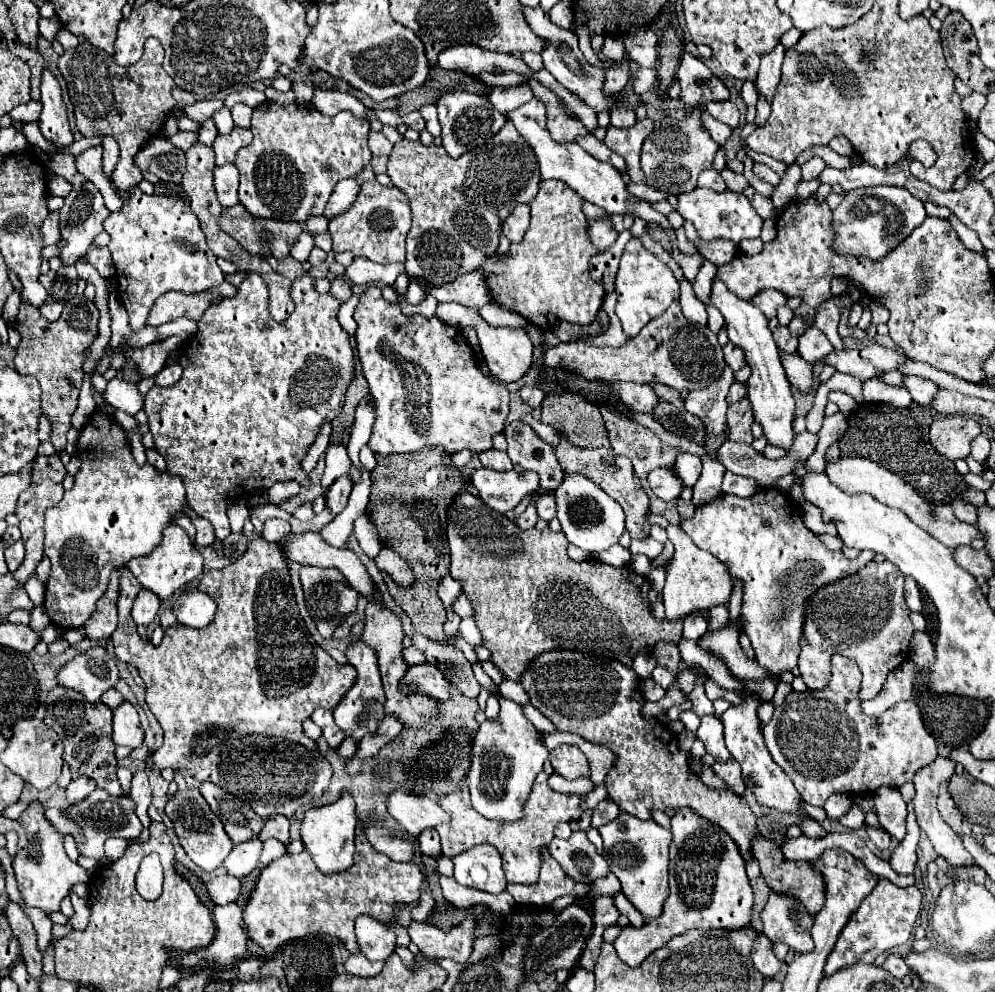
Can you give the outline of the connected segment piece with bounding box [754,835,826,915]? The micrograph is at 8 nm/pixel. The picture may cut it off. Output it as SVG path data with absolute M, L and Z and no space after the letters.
M764 835L754 839L754 857L760 861L760 871L762 871L770 889L798 897L812 915L816 915L822 909L822 903L826 901L824 879L812 861L788 861L788 859L784 859L780 847L774 841L766 839Z

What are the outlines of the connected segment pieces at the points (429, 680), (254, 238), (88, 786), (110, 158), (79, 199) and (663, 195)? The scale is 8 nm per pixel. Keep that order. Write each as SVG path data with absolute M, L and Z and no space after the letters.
M430 663L410 667L408 675L404 677L404 685L408 685L408 687L404 687L408 691L412 691L410 687L418 687L422 693L426 693L438 701L450 699L450 683L446 683L446 677L442 675L442 671L438 671L438 667L430 665Z
M240 203L234 207L224 207L220 215L220 227L234 237L250 255L258 257L276 257L284 259L290 255L290 247L296 243L298 235L302 233L300 223L290 223L290 221L278 221L278 219L258 219L246 211Z
M76 777L68 787L66 787L66 797L72 805L84 801L92 791L96 789L94 781L92 779L86 779L86 777Z
M104 137L102 141L102 147L104 147L104 171L106 173L112 173L118 159L120 159L120 153L118 153L118 145L112 137Z
M86 181L80 187L74 187L70 195L64 201L64 207L60 209L60 227L62 227L62 239L66 239L66 247L62 249L60 257L64 265L74 265L76 257L84 255L92 243L92 239L102 231L102 223L110 217L108 207L104 205L104 199L100 191L94 187L94 183Z
M628 183L628 191L630 191L630 195L634 195L634 197L638 197L638 199L646 199L646 201L662 201L662 199L668 199L670 197L670 193L666 193L666 191L658 191L658 189L654 189L654 187L650 187L650 185L636 185L636 183Z

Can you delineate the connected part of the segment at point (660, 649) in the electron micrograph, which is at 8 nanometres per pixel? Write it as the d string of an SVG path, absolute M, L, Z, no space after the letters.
M656 643L654 651L652 651L654 659L658 665L674 671L678 675L678 663L680 663L680 653L678 653L678 645L674 643Z

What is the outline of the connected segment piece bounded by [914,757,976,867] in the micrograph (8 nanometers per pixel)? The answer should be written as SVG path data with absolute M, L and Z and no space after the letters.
M936 757L934 763L922 767L916 775L914 775L914 785L916 785L916 795L914 795L914 811L918 817L918 825L920 829L924 829L924 833L928 835L934 851L938 853L938 857L944 857L952 867L968 867L968 865L976 865L974 857L964 849L962 841L958 839L958 835L952 831L950 825L944 823L944 819L940 817L938 809L936 809L936 797L938 797L938 787L942 783L946 783L952 775L954 775L954 767L956 763L946 759L946 757Z

